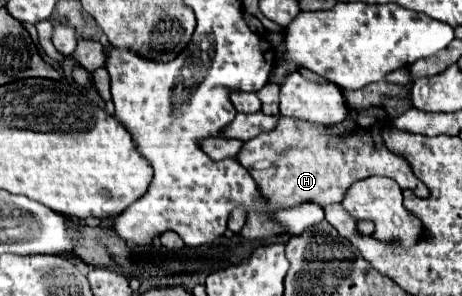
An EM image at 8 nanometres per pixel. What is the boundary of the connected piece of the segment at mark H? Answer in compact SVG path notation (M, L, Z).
M382 79L358 91L344 89L342 97L348 109L348 117L342 123L318 125L280 115L272 131L262 133L242 145L238 163L248 169L258 185L260 195L268 201L268 209L250 209L246 223L240 229L244 239L268 239L274 235L284 235L288 229L272 219L272 211L298 207L302 203L318 203L320 207L340 203L352 183L372 175L390 177L402 189L414 189L418 197L428 195L428 189L414 177L410 163L392 153L380 137L380 131L392 125L384 107L386 99L392 97L410 101L410 91L388 91L388 81Z

